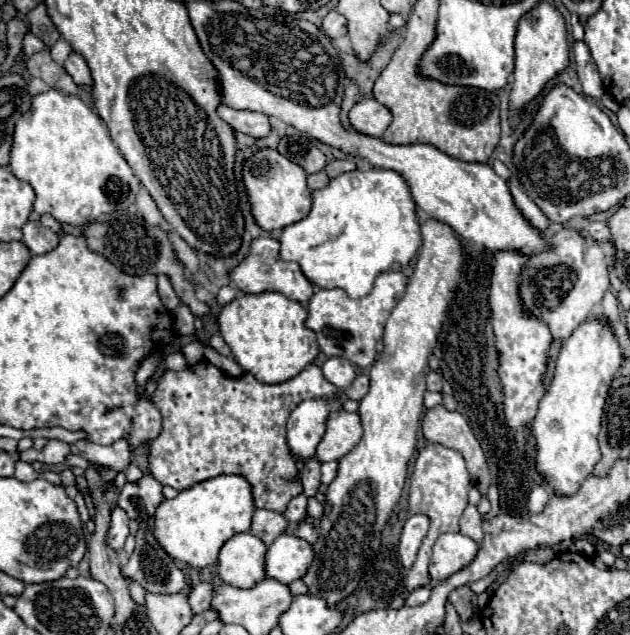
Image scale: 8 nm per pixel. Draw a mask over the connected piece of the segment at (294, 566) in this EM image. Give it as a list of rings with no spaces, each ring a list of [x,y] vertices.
[[[282,533],[272,545],[268,545],[266,577],[278,579],[282,583],[292,583],[304,577],[304,571],[308,571],[308,563],[312,563],[312,545],[292,533]]]

